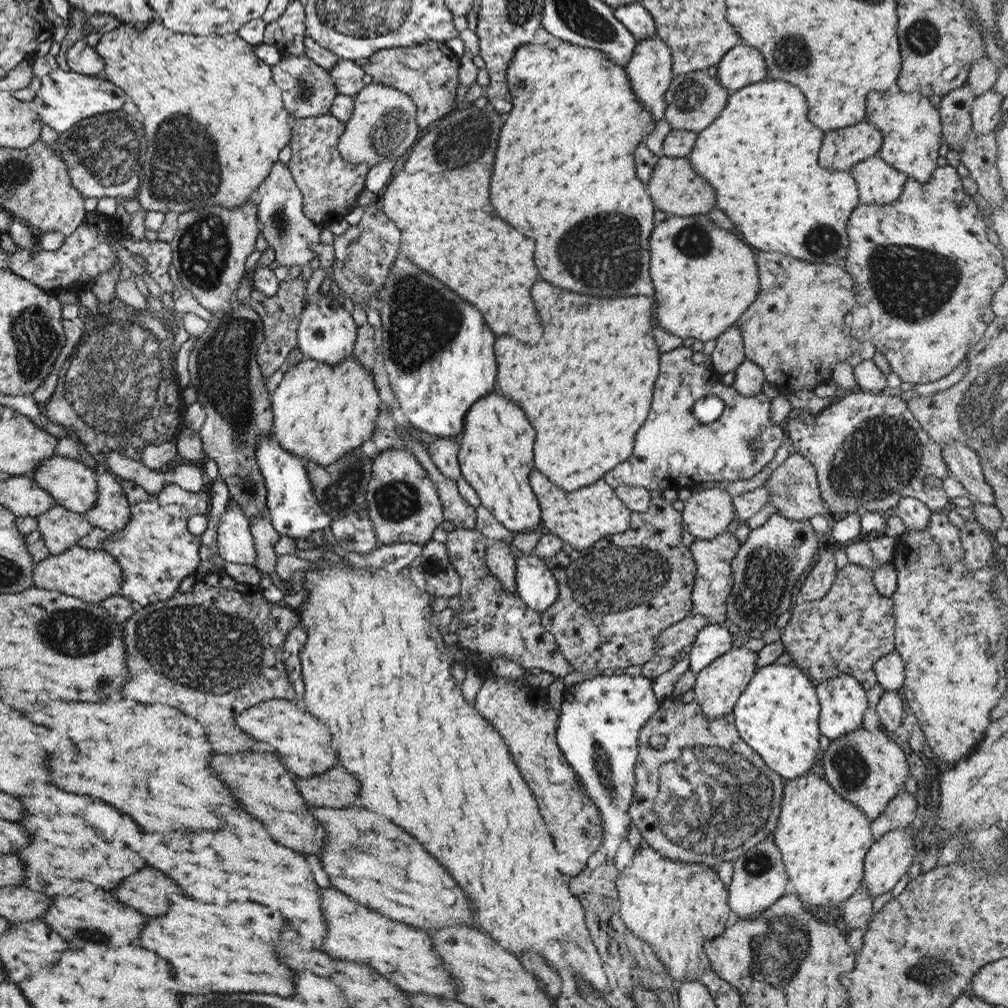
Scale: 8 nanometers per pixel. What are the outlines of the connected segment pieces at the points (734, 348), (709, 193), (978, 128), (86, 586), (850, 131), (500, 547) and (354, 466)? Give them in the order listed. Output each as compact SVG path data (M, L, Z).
M732 325L715 339L715 348L710 355L716 374L734 371L745 361L742 338L737 326Z
M661 157L649 175L649 183L645 184L654 208L667 216L707 214L713 208L713 198L715 198L713 190L705 180L701 180L699 176L695 176L695 172L691 172L689 168L691 164L687 162L689 162L687 157Z
M993 88L987 90L985 94L977 96L971 103L971 136L985 136L987 132L997 129L1001 123L1002 113L1000 105L1003 96L993 91Z
M73 546L57 555L51 555L33 564L33 587L75 596L87 603L99 604L103 599L117 595L121 585L121 568L103 550Z
M862 119L857 124L825 134L817 164L829 172L850 172L851 166L859 160L876 155L881 144L879 130Z
M488 541L484 562L491 576L495 576L504 590L516 592L515 590L515 567L514 559L509 553L511 544L505 545L504 542Z
M361 446L353 448L351 452L343 454L327 466L317 466L315 462L303 462L307 479L311 486L311 493L316 499L319 509L330 519L357 513L366 509L365 492L370 479L372 459L363 453Z

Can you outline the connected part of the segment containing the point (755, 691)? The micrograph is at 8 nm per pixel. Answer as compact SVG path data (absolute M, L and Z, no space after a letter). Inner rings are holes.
M773 662L756 668L737 697L732 716L739 738L781 779L796 780L810 772L819 751L819 704L815 683L807 678L805 672L792 663Z

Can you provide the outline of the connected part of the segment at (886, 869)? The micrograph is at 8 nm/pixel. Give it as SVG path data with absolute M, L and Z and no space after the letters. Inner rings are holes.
M904 828L885 832L865 853L861 885L873 898L889 892L918 856L913 839L905 834Z

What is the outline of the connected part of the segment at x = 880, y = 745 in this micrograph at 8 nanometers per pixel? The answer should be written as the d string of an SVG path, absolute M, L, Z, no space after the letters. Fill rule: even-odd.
M863 726L831 740L821 757L824 780L839 798L855 804L869 819L877 818L895 794L903 789L909 764L902 748L878 728L868 731Z

